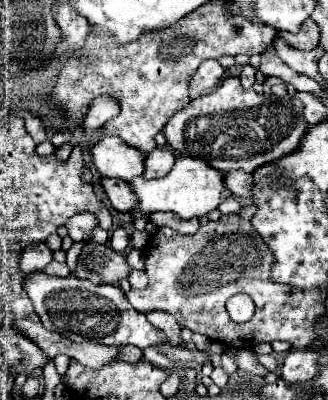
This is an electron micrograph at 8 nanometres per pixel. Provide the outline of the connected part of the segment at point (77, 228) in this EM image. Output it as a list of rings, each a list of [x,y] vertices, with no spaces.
[[[78,213],[76,217],[68,219],[68,223],[66,223],[68,235],[74,241],[88,241],[92,237],[94,227],[98,227],[98,219],[94,213]]]

